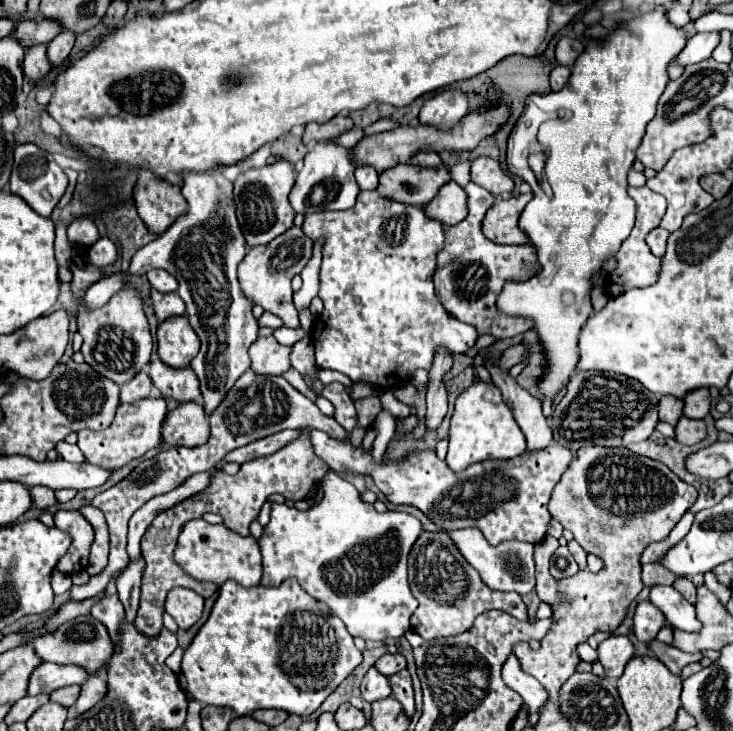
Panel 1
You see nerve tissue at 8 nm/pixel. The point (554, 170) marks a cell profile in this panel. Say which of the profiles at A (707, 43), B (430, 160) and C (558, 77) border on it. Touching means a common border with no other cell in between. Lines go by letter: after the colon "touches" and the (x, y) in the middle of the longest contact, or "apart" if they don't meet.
A: touches (681, 51)
B: apart
C: touches (565, 83)

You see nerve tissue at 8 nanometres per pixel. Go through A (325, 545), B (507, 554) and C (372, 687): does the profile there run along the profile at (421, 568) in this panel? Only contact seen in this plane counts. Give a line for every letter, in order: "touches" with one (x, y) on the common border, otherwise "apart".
A: touches (408, 579)
B: touches (476, 570)
C: apart

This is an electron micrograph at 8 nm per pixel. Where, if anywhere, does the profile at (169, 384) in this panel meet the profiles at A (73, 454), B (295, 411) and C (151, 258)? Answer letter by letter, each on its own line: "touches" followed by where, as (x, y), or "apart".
A: apart
B: apart
C: touches (197, 379)

